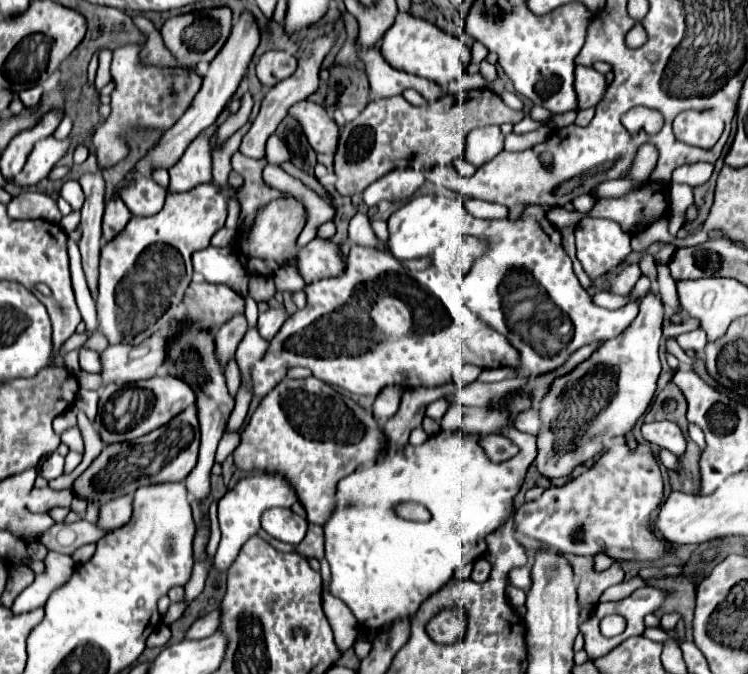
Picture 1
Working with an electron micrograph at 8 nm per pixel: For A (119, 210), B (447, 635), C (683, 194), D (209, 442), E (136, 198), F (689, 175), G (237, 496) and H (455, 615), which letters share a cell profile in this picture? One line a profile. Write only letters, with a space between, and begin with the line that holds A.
A
B H
C
D
E
F
G

